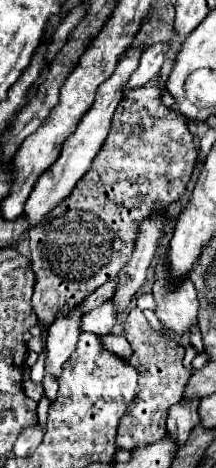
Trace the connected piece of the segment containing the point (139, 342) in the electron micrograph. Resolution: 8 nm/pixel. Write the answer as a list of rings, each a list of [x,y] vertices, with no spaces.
[[[133,309],[127,317],[125,337],[133,347],[133,355],[129,361],[139,369],[139,387],[137,387],[133,405],[129,405],[125,417],[119,423],[117,447],[125,451],[133,451],[137,447],[145,447],[155,441],[161,441],[167,435],[167,429],[165,429],[167,411],[171,405],[181,401],[185,385],[189,381],[189,373],[181,365],[185,349],[173,341],[171,333],[167,335],[155,333],[139,309]]]

